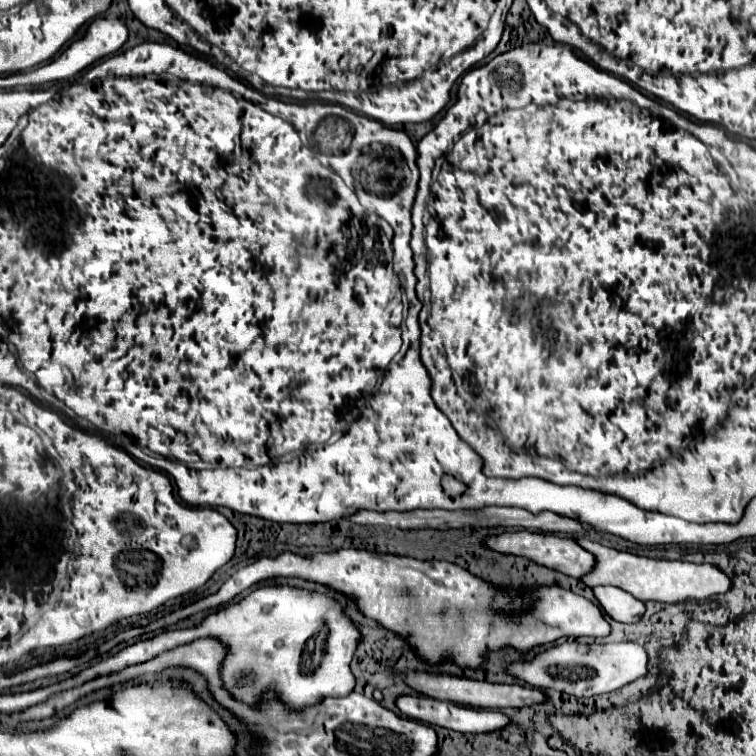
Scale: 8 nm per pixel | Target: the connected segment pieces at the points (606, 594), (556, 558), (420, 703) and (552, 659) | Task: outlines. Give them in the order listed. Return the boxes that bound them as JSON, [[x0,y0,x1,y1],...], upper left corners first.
[[594,587,646,623],[484,531,594,579],[396,695,508,733],[506,643,648,697]]

